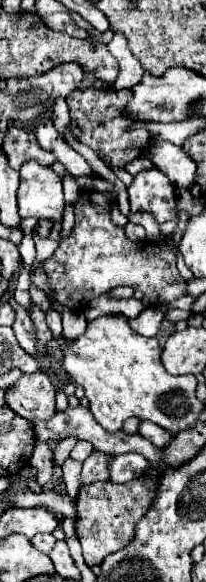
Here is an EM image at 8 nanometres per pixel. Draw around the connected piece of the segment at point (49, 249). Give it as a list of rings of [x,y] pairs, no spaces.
[[[54,223],[52,233],[50,233],[50,237],[46,237],[46,239],[39,237],[35,229],[32,232],[32,236],[35,236],[35,240],[38,241],[36,241],[36,259],[34,259],[34,265],[32,265],[30,270],[30,278],[33,276],[36,265],[42,263],[42,261],[46,261],[46,259],[56,251],[56,247],[58,247],[58,243],[60,243],[60,223]]]

